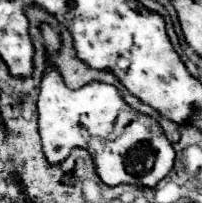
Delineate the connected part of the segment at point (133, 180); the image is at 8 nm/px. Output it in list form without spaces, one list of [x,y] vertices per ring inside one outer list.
[[[40,24],[48,68],[42,74],[40,96],[37,100],[38,130],[48,164],[59,164],[69,156],[74,147],[96,150],[98,172],[108,186],[116,184],[142,184],[156,186],[170,170],[174,162],[174,148],[170,146],[160,124],[146,114],[130,108],[120,92],[104,82],[88,82],[78,90],[70,90],[64,84],[62,74],[56,70],[52,58],[62,46],[62,38],[48,24]]]

